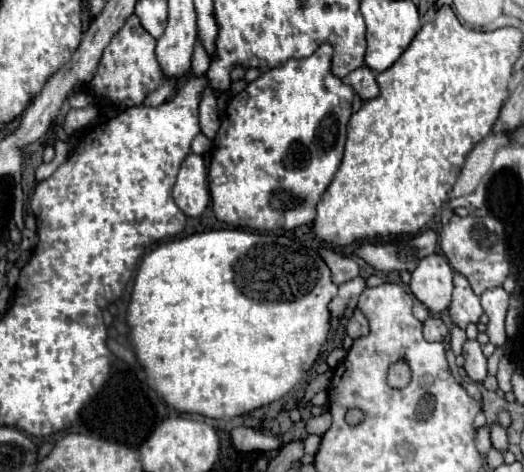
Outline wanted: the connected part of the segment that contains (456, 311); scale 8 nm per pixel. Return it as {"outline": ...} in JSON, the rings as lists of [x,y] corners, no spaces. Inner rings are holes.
{"outline":[[[459,272],[453,276],[453,300],[449,304],[449,314],[459,328],[465,328],[471,322],[479,322],[483,314],[479,296],[471,290],[471,284]]]}

